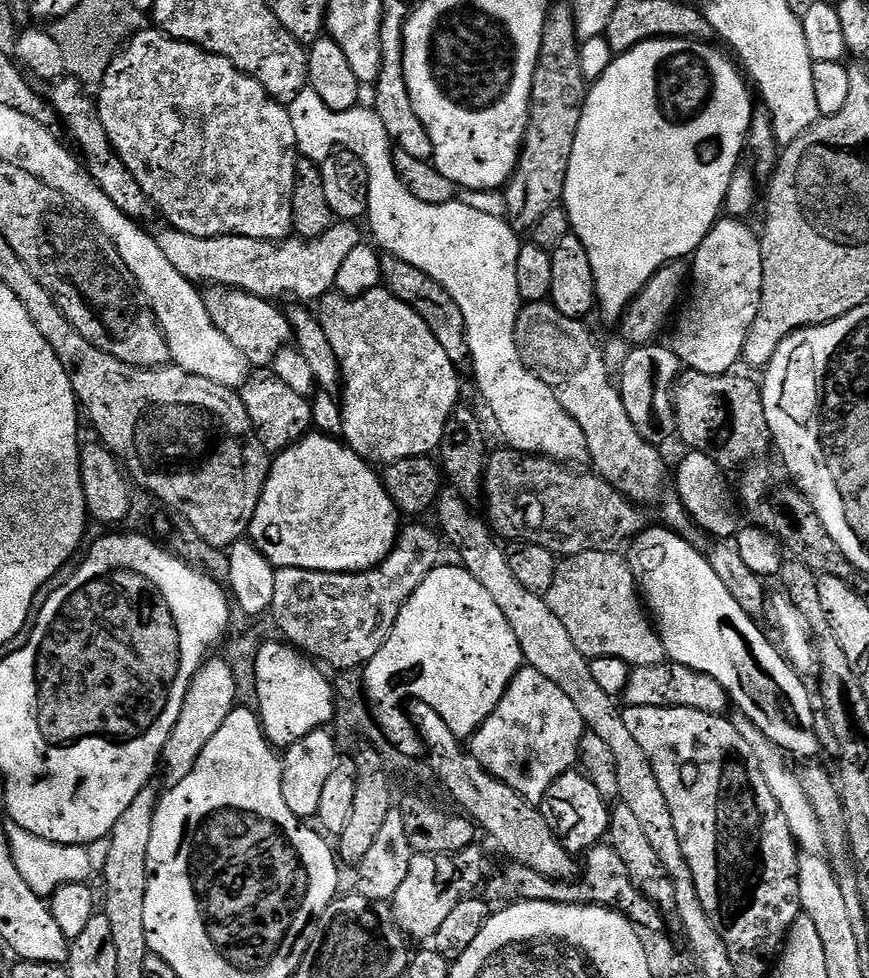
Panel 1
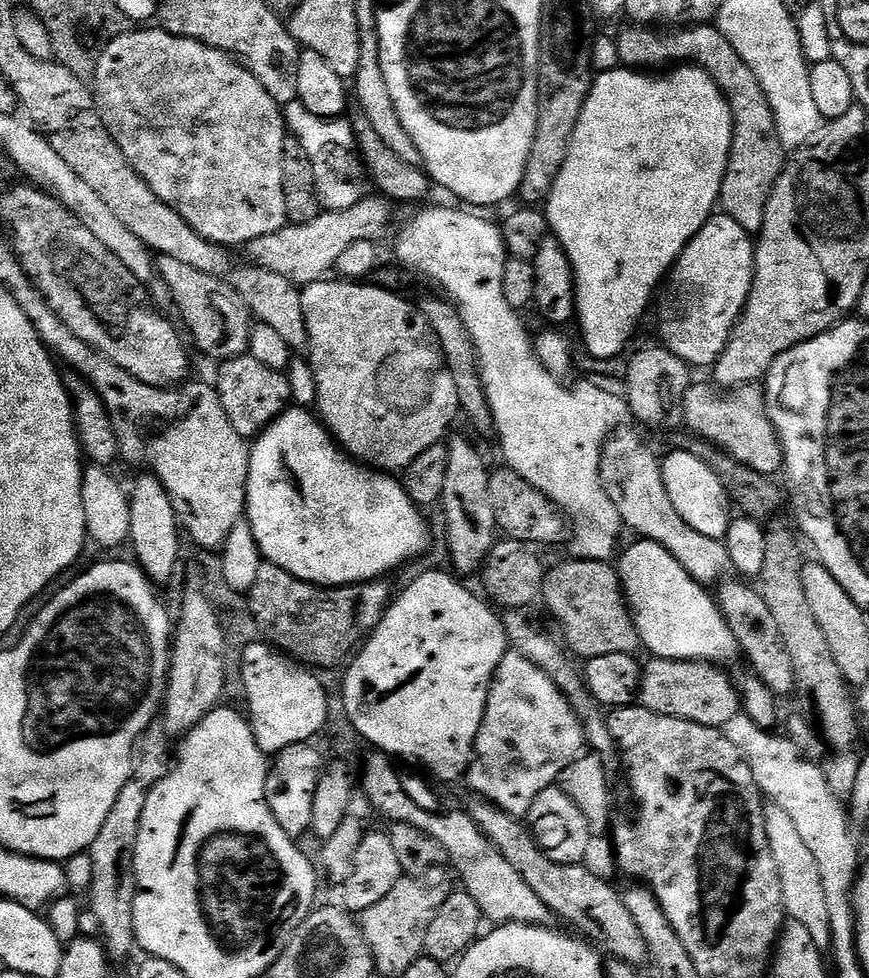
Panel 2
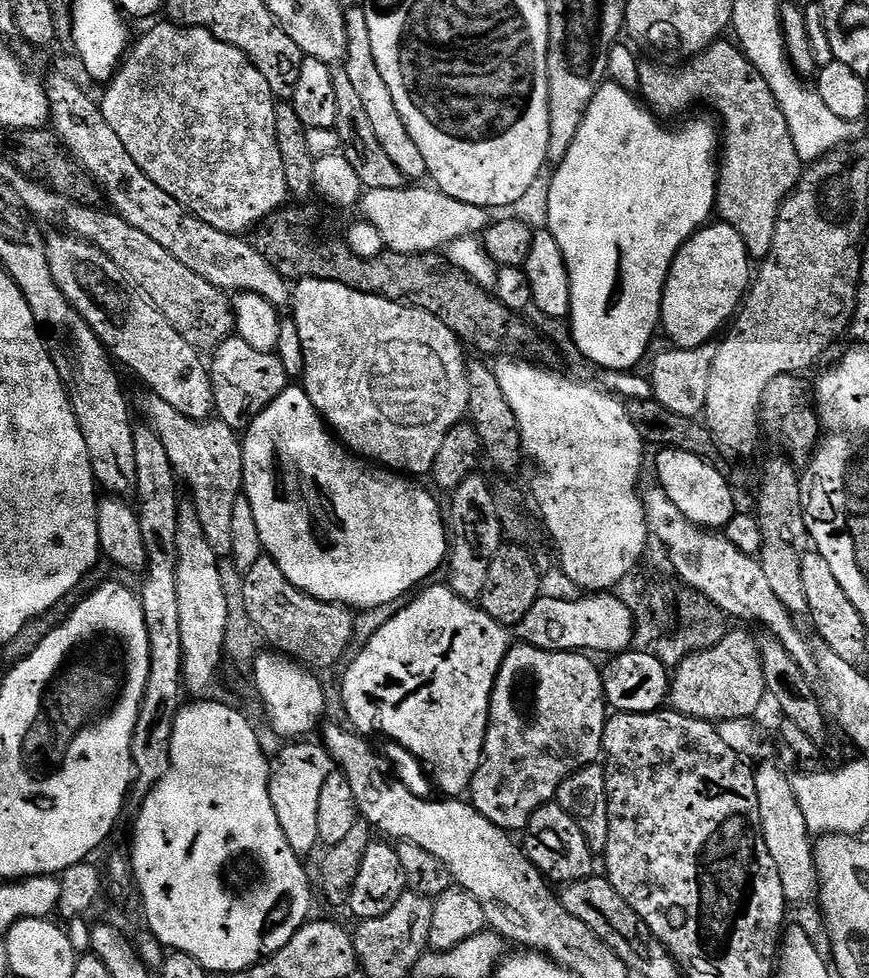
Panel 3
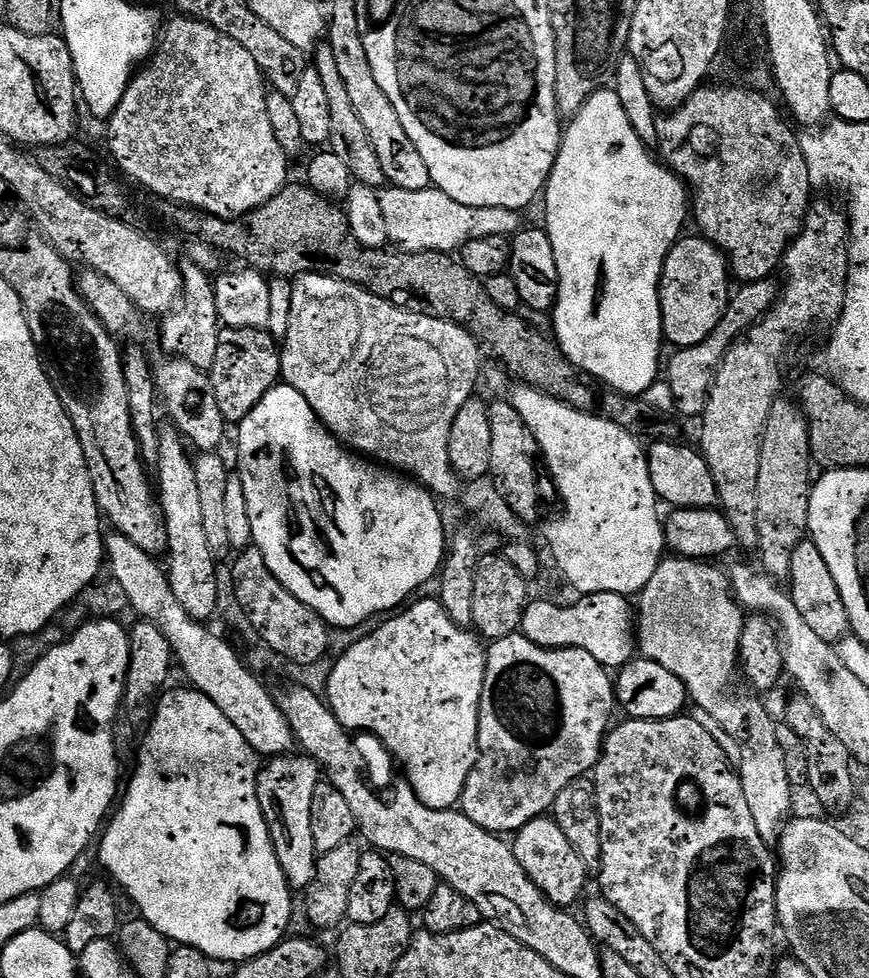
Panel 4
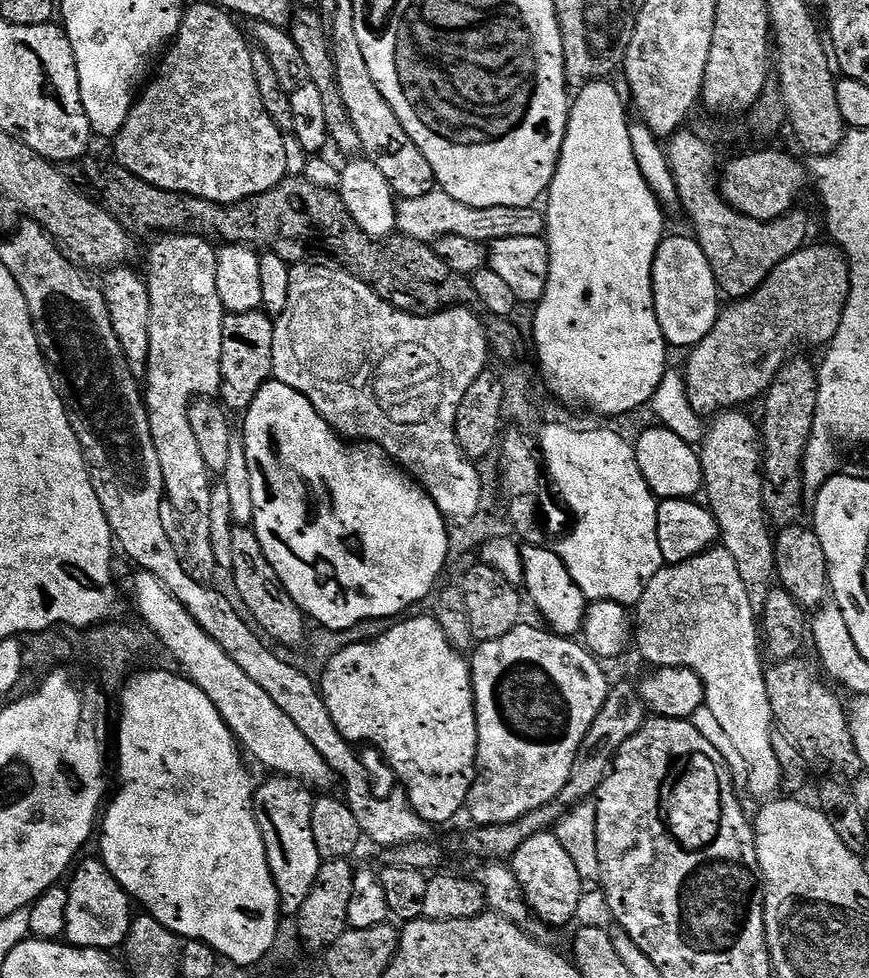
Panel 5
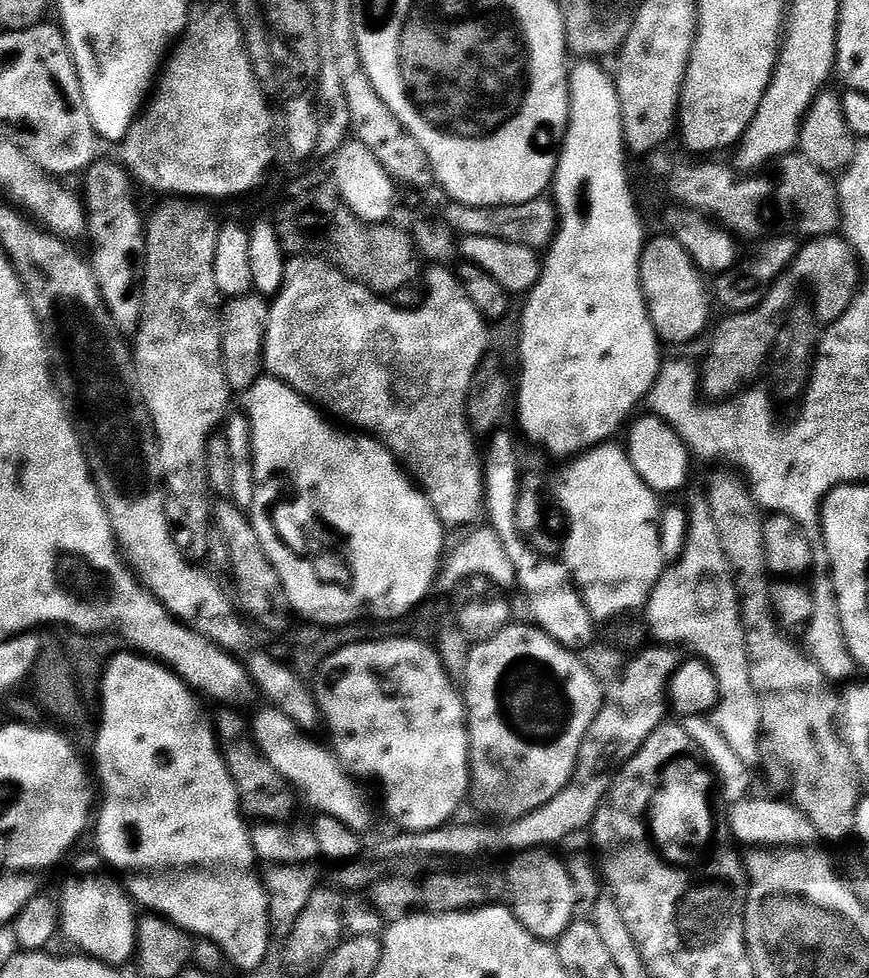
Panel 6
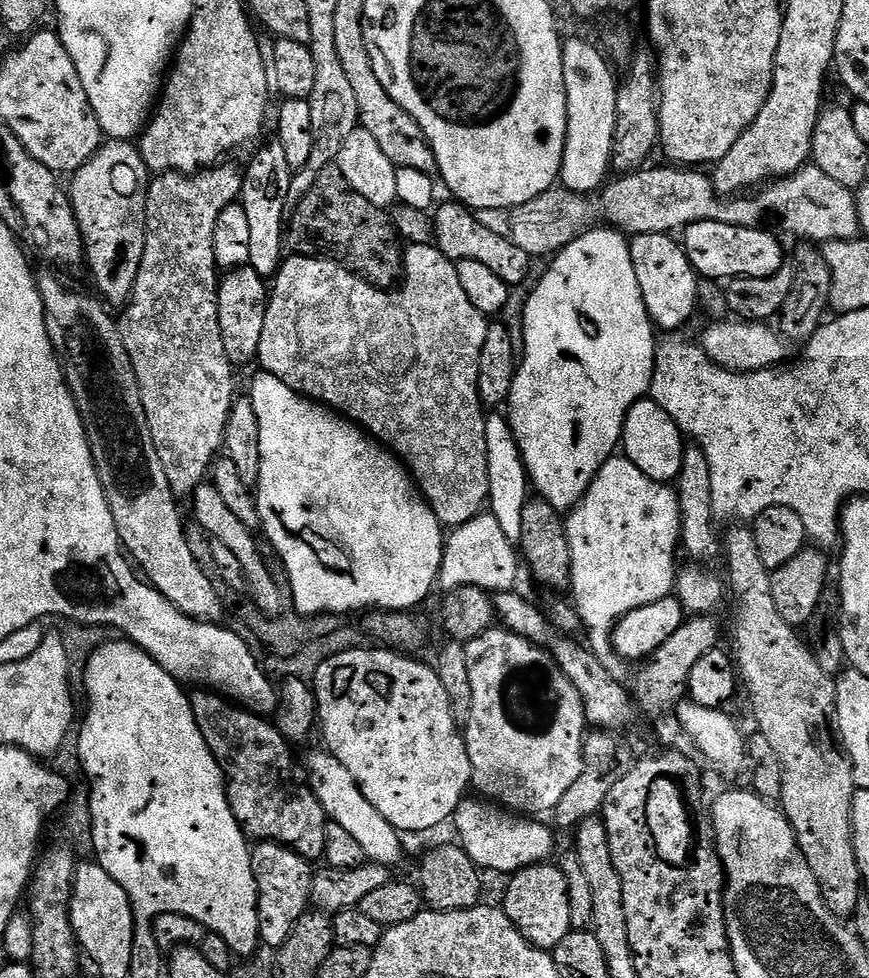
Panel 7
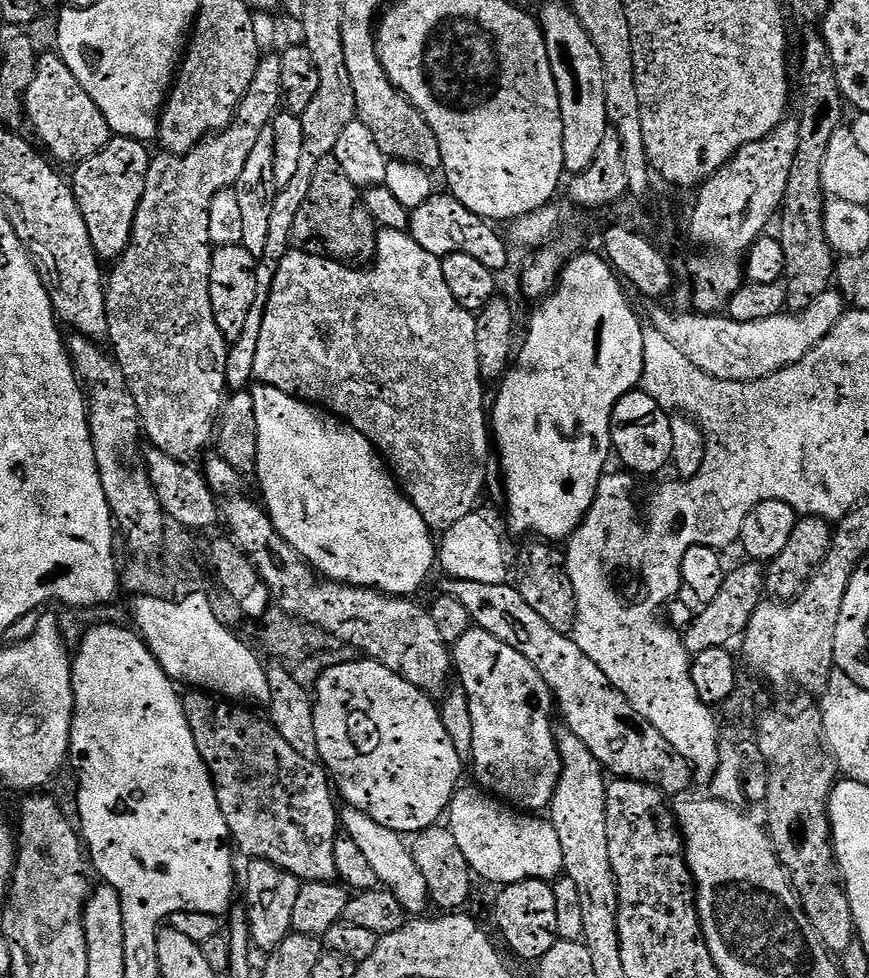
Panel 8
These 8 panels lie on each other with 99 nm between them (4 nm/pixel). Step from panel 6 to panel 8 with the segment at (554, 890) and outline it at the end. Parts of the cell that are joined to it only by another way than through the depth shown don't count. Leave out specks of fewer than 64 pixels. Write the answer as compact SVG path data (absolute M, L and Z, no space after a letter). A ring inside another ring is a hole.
M523 880L503 885L496 900L496 920L504 940L524 960L539 962L558 939L557 903L552 884L546 880Z

